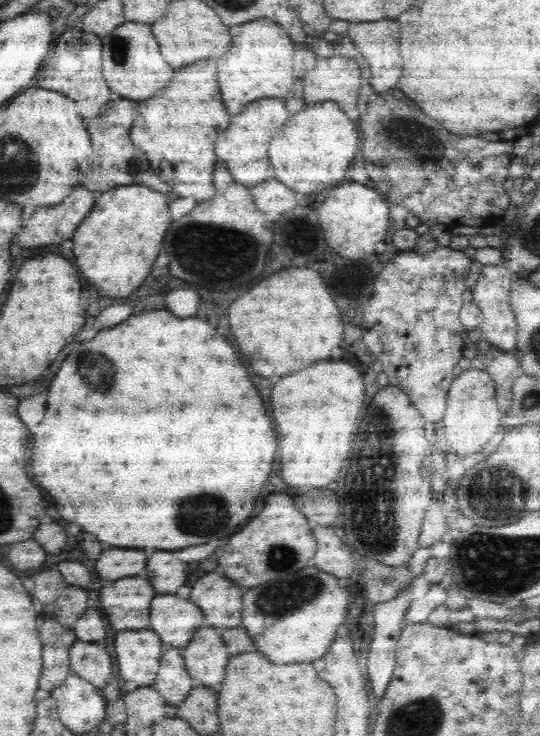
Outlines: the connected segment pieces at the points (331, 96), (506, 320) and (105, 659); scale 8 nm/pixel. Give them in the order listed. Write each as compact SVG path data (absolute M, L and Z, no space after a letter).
M320 58L322 66L304 78L304 98L308 104L338 102L348 114L356 110L360 94L360 66L354 58Z
M485 265L472 290L472 301L480 307L484 315L484 322L479 327L482 328L486 339L505 353L516 353L517 350L517 324L509 299L515 276L507 265Z
M78 640L70 648L69 659L73 674L90 681L101 691L106 688L112 676L112 658L105 646Z

